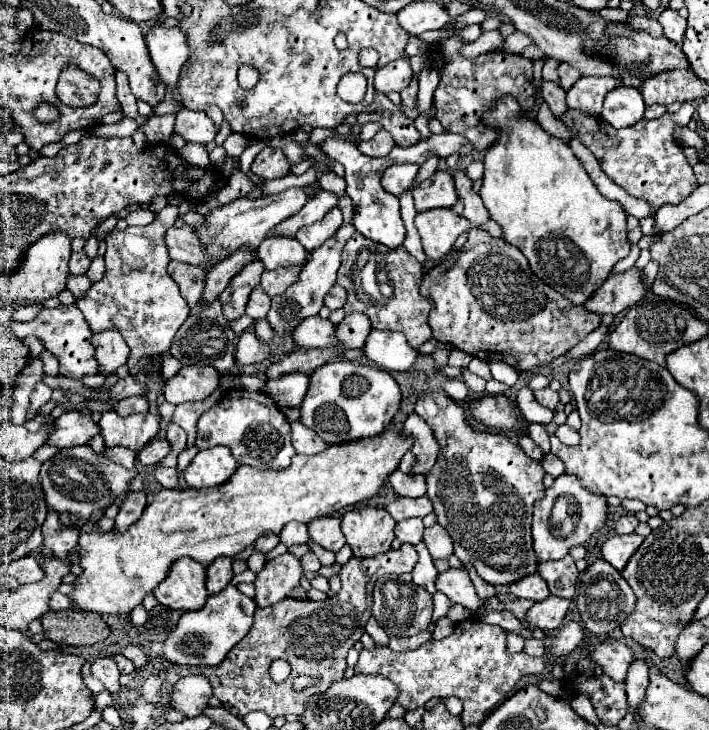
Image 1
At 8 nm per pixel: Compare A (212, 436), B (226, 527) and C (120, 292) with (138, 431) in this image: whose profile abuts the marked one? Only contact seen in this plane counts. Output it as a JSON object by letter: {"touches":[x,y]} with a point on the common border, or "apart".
{"A":"apart","B":"apart","C":"apart"}

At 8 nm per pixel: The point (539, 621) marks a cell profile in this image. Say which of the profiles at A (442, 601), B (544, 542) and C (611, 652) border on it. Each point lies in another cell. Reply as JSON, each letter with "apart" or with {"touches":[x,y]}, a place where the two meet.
{"A":"apart","B":"apart","C":"apart"}

